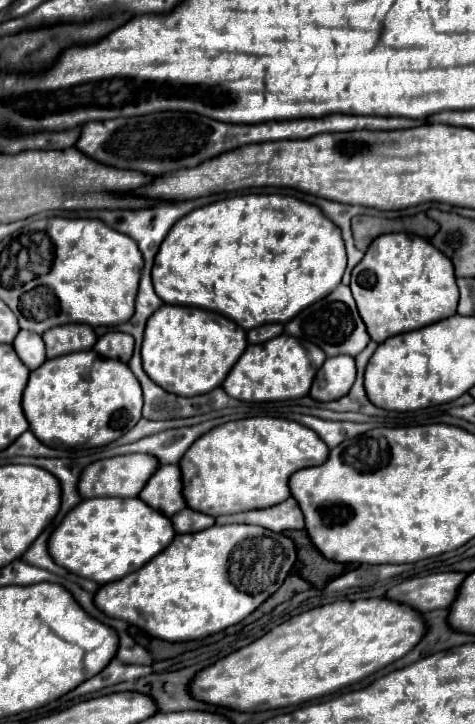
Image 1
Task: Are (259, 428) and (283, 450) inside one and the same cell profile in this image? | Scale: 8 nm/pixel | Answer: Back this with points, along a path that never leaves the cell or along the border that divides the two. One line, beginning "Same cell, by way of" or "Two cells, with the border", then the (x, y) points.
Same cell, by way of (273, 429)

